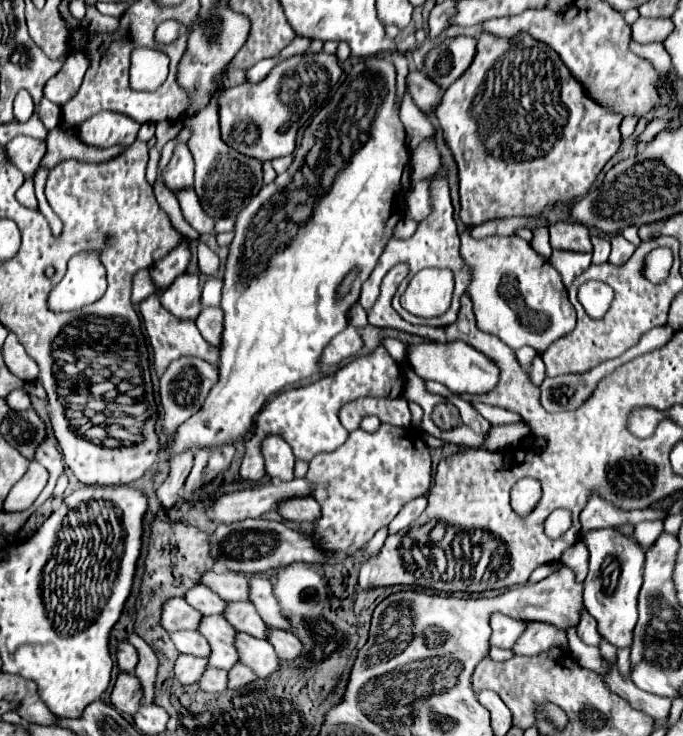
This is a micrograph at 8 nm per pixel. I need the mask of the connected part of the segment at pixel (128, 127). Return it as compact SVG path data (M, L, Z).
M99 112L79 126L79 138L85 144L99 148L107 148L113 144L129 146L137 140L137 132L139 122L115 112Z

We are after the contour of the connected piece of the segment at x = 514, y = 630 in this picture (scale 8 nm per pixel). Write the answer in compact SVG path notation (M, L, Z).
M495 614L491 618L491 628L493 628L491 644L499 646L499 648L513 648L515 642L519 640L519 636L527 630L527 624L529 622L513 620L513 618L507 618L503 614Z

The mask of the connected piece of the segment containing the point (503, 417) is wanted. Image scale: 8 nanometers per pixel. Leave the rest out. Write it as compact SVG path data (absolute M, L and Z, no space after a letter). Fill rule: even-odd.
M475 404L473 406L479 410L479 414L483 418L487 418L493 426L501 426L504 424L521 422L522 418L518 414L508 411L501 410L501 408L493 408L493 406L487 406L487 404Z

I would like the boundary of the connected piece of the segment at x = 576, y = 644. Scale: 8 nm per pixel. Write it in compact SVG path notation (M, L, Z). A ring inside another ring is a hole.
M572 627L566 631L568 645L573 658L580 666L594 671L603 676L609 671L609 665L601 656L597 647L586 645L577 635L577 627Z

